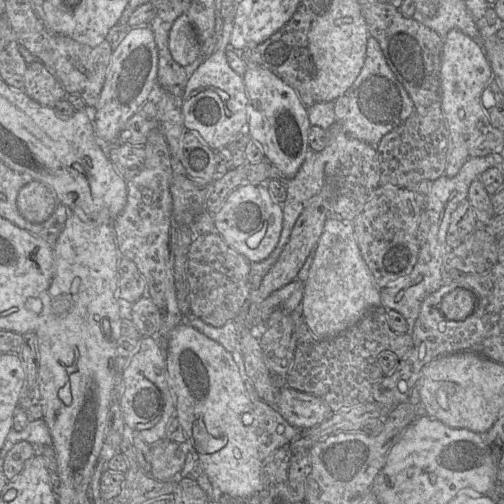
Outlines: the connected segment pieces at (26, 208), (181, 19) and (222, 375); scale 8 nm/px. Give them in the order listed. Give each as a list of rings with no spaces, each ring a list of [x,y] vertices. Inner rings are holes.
[[[39,180],[29,181],[20,190],[17,199],[19,212],[32,223],[42,223],[48,220],[59,203],[54,189]]]
[[[187,13],[179,16],[171,26],[169,52],[172,59],[182,67],[186,67],[198,59],[209,57],[201,51],[194,25]]]
[[[186,319],[179,324],[172,332],[168,339],[166,348],[167,353],[167,364],[168,364],[168,379],[170,386],[175,397],[176,404],[176,415],[178,416],[180,423],[187,434],[187,441],[190,441],[196,449],[198,456],[203,464],[203,469],[207,472],[208,476],[213,482],[215,482],[223,494],[232,496],[233,498],[246,498],[251,496],[259,496],[263,489],[262,469],[269,457],[279,448],[288,446],[290,442],[295,438],[298,431],[296,427],[289,424],[277,410],[273,408],[269,403],[265,402],[261,398],[257,398],[254,401],[250,398],[245,382],[240,373],[240,369],[235,362],[232,353],[226,350],[219,342],[210,337],[206,336],[201,331],[197,330],[190,322]],[[247,412],[251,412],[255,420],[246,425],[243,422],[243,415]]]

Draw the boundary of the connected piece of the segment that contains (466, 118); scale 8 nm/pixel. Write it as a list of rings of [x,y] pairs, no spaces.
[[[458,29],[450,30],[443,39],[441,58],[441,105],[452,139],[443,176],[452,178],[459,174],[470,158],[472,143],[493,128],[488,106],[488,98],[491,96],[489,89],[493,81],[496,82],[496,76],[481,43]]]

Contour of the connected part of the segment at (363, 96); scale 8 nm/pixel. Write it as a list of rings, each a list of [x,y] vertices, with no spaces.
[[[369,36],[364,65],[346,94],[350,97],[349,111],[342,124],[352,137],[377,147],[380,140],[394,131],[415,113],[414,104],[390,70],[379,42]]]

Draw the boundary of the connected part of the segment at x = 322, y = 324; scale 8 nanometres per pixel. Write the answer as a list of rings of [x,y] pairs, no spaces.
[[[331,215],[325,222],[301,305],[305,321],[318,338],[341,334],[382,305],[381,289],[361,254],[353,221],[343,221]]]

